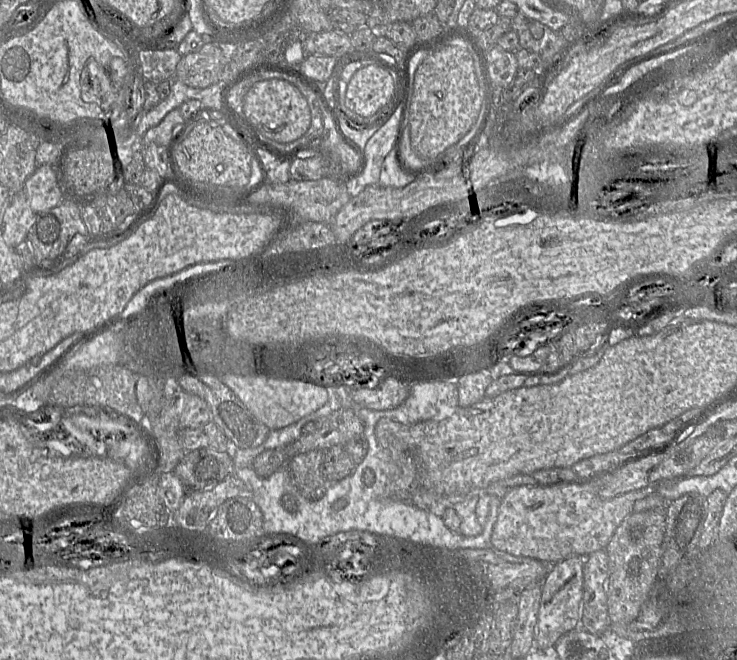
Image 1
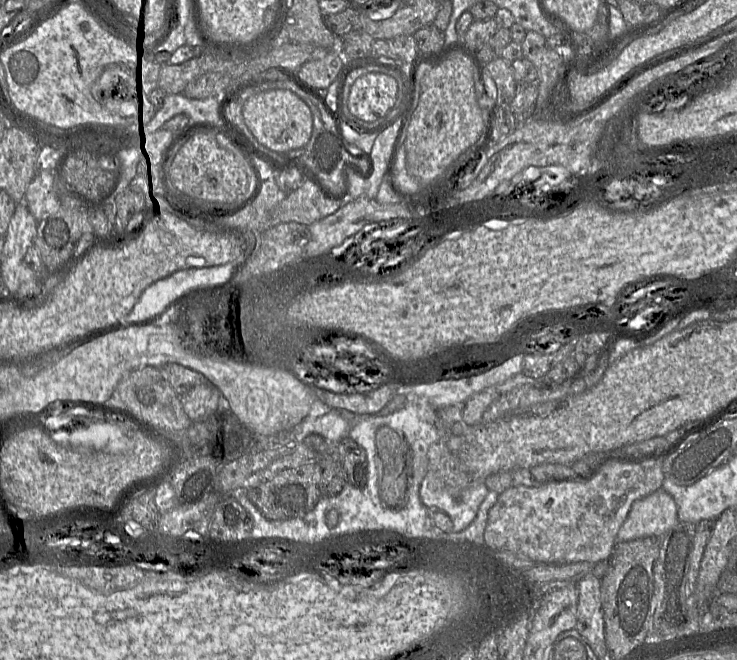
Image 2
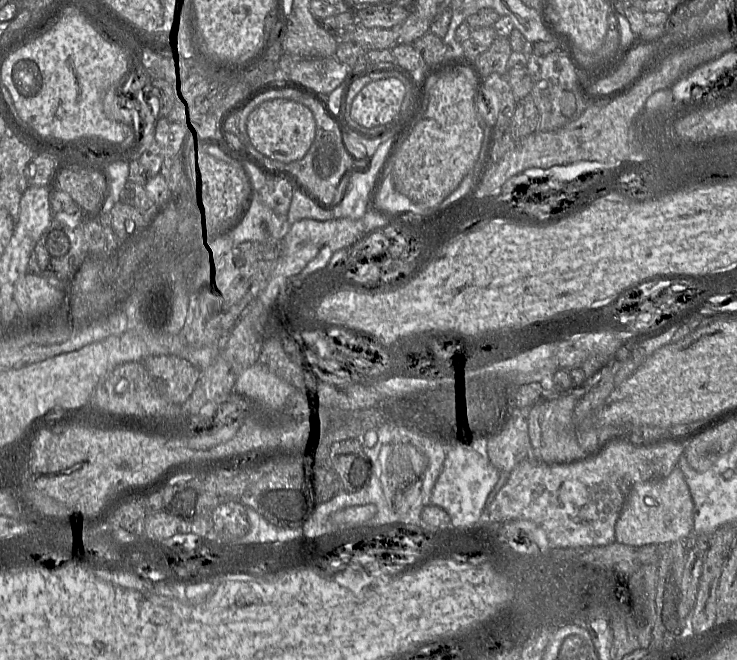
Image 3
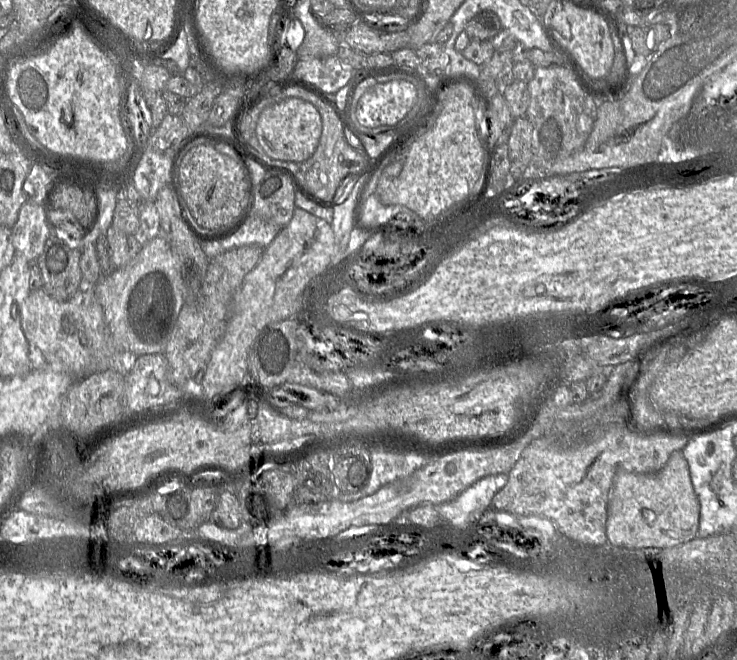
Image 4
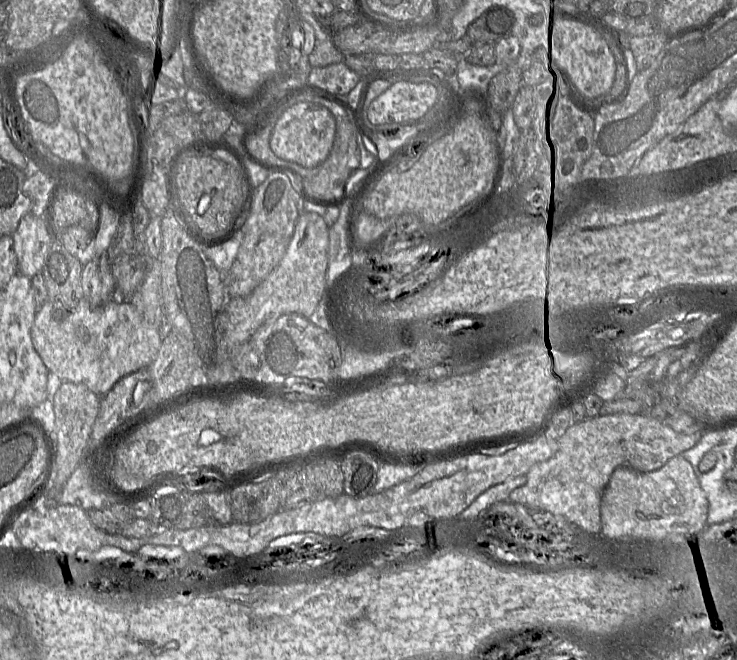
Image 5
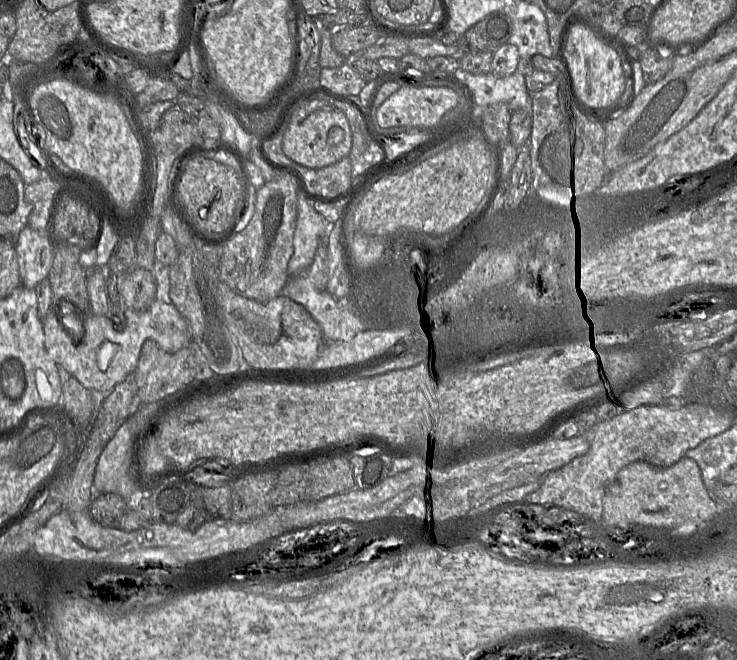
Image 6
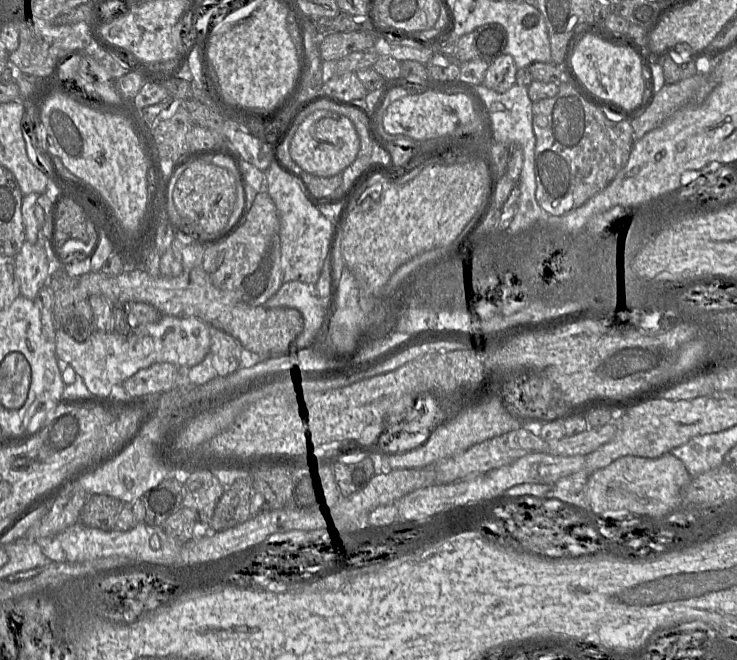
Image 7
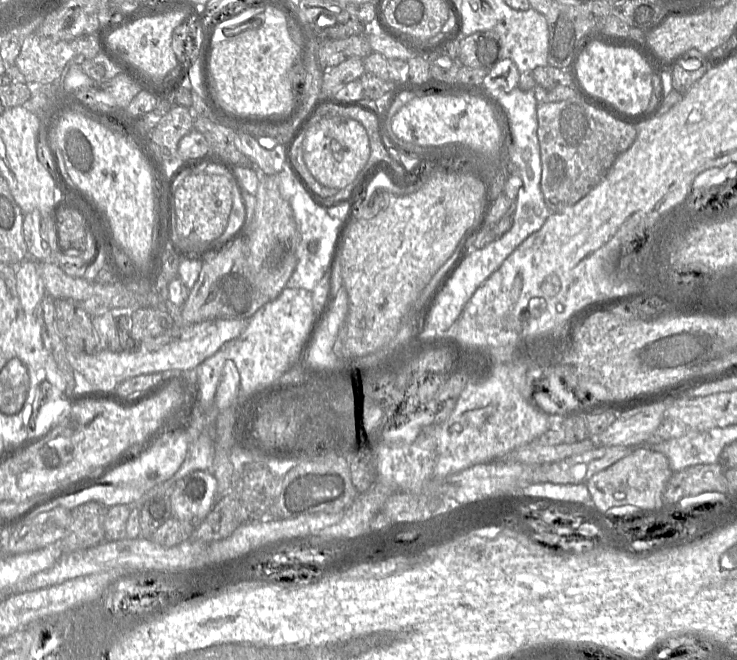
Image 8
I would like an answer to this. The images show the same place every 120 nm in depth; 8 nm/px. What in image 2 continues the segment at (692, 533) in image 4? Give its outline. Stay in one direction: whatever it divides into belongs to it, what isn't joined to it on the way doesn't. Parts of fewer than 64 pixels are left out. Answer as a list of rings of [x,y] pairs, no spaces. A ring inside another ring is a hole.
[[[660,488],[633,502],[618,531],[616,542],[628,542],[643,537],[662,537],[679,522],[673,497]]]

